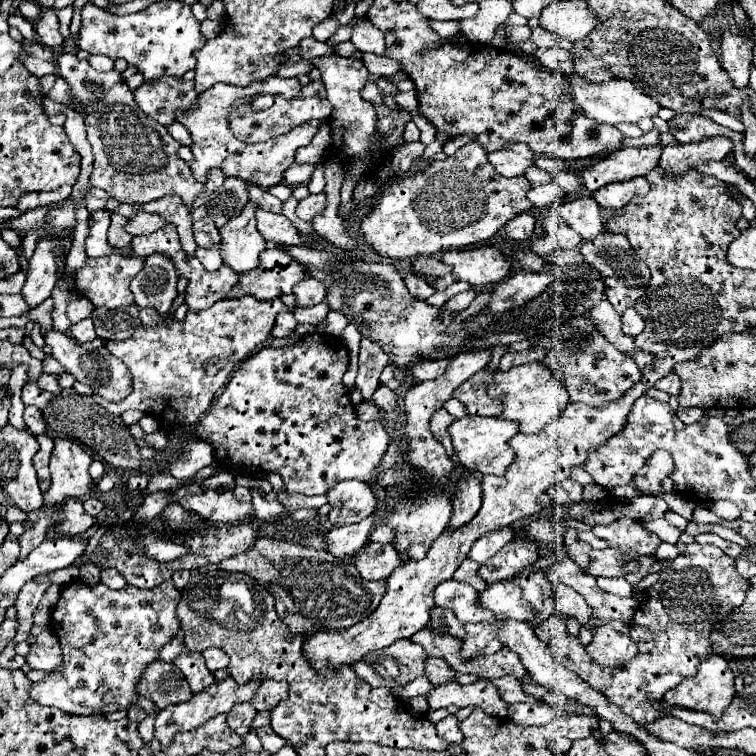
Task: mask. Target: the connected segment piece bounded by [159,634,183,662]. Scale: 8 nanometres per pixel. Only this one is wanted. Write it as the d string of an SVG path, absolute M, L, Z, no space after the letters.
M179 634L171 640L171 644L165 644L165 648L161 648L159 658L165 660L165 662L173 662L181 654L181 644L183 644L183 636Z

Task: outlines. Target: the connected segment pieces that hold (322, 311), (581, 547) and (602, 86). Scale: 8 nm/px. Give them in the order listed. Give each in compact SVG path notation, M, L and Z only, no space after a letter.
M323 302L323 304L307 306L307 308L297 306L293 314L295 314L295 318L297 318L299 322L307 322L307 324L317 326L317 324L321 324L321 322L327 318L327 312L329 312L329 306L327 306L327 302Z
M567 530L563 538L565 538L567 550L569 550L569 558L571 558L577 566L581 566L583 572L587 572L591 544L587 544L587 542L579 542L579 540L577 540L577 530Z
M569 74L567 76L567 82L569 82L569 90L571 90L571 96L573 100L585 110L585 114L601 124L617 124L617 122L631 122L631 124L637 124L641 118L649 116L653 118L659 110L659 104L641 94L639 90L635 92L635 86L629 82L629 80L605 80L605 82L591 82L589 78L585 76L579 76L579 74Z

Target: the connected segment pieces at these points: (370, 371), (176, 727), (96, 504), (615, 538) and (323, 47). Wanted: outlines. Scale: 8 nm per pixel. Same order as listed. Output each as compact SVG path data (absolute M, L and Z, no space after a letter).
M369 338L361 340L359 350L359 374L355 380L355 388L361 392L363 402L373 402L373 392L379 388L379 374L389 364L389 356L379 348L379 344L371 342Z
M225 676L223 680L217 680L215 684L211 684L205 692L193 694L191 700L161 710L159 716L157 716L157 722L155 722L155 738L161 742L161 750L165 750L165 748L173 742L173 736L175 736L175 734L193 730L193 728L205 724L205 722L207 722L209 718L213 718L215 714L221 714L221 712L229 714L235 704L247 702L247 700L255 694L255 690L259 688L259 684L261 684L261 676L257 676L257 680L251 680L249 684L237 684L237 682L233 680L233 676Z
M87 496L85 500L81 500L83 502L83 508L85 508L85 512L89 514L89 516L93 516L93 518L97 518L99 516L99 512L103 510L103 502L101 500L97 500L95 496Z
M615 520L607 526L593 526L593 534L609 542L609 546L629 546L639 554L655 554L661 540L637 520Z
M313 36L311 38L305 38L299 46L299 56L305 58L305 60L311 60L311 58L317 58L317 56L323 56L323 54L329 54L331 48L327 46L327 42L319 42L315 40Z

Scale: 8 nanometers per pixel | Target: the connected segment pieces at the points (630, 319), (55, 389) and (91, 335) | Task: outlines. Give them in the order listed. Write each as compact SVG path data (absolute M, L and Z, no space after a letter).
M627 308L625 310L625 314L623 314L623 332L627 334L627 336L637 336L637 334L641 334L643 332L643 328L645 328L645 322L643 322L643 318L637 314L637 310L635 308Z
M53 374L53 376L39 376L37 384L39 384L41 390L51 392L53 396L57 396L57 394L61 392L61 386L59 386L59 374Z
M85 318L85 320L77 322L77 324L73 324L73 326L71 326L71 332L73 332L73 336L75 336L79 342L91 342L91 340L97 338L91 318Z

